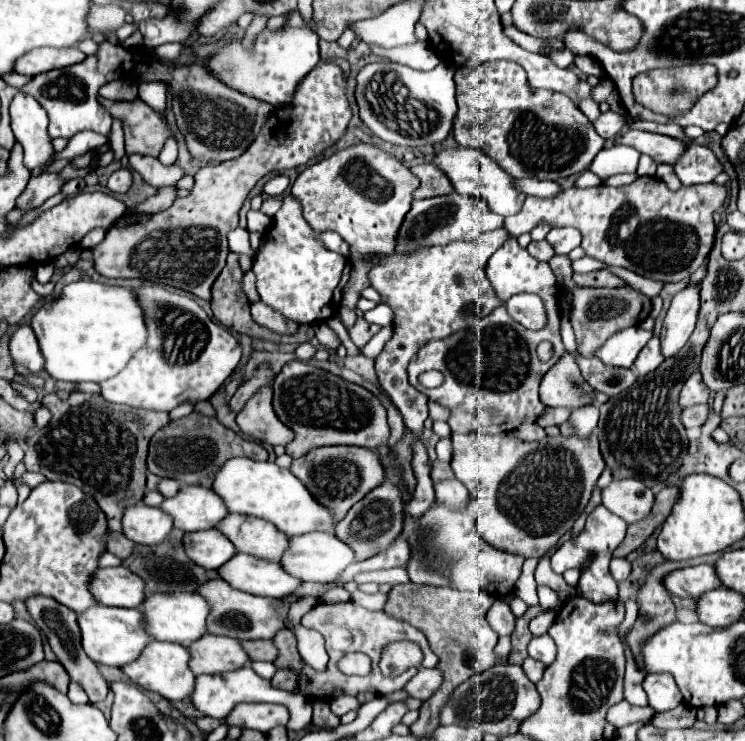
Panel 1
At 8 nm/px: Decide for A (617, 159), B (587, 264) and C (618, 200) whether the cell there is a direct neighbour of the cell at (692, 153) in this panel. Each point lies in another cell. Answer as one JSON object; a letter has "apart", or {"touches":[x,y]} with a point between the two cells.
{"A":"apart","B":"apart","C":{"touches":[698,183]}}

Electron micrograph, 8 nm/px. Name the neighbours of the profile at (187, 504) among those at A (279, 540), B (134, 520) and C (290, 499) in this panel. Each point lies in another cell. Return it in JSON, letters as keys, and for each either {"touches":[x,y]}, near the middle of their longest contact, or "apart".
{"A":{"touches":[221,520]},"B":{"touches":[169,515]},"C":{"touches":[223,500]}}

